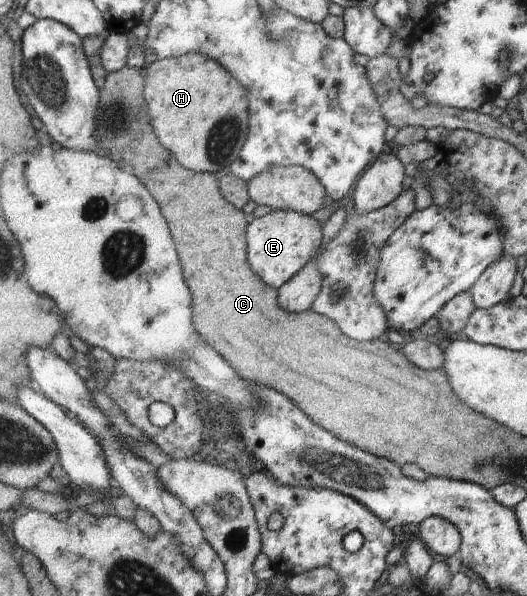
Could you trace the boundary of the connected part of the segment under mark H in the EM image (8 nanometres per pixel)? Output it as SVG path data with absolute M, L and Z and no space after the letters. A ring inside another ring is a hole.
M203 53L159 59L146 72L144 96L153 128L185 167L216 173L239 158L250 131L248 90L218 60Z

